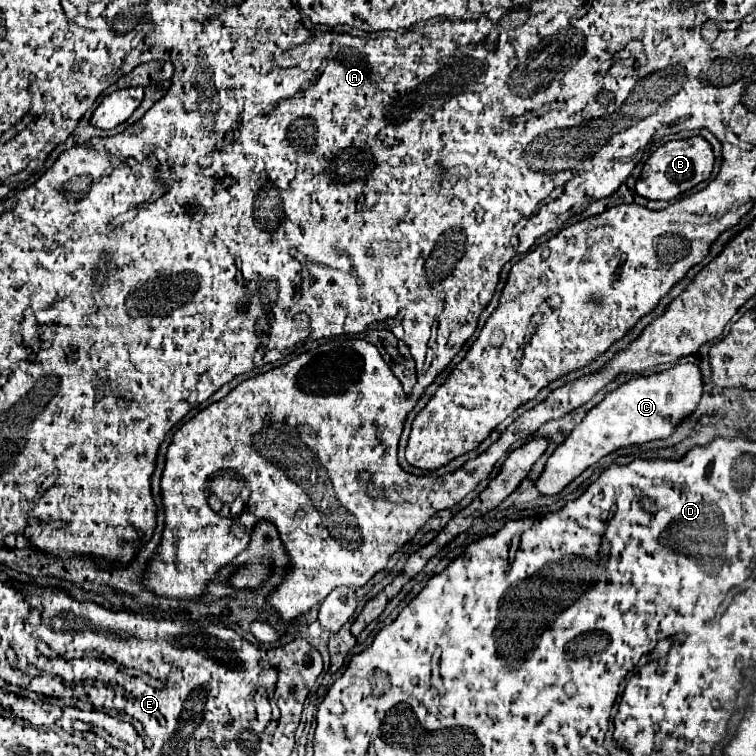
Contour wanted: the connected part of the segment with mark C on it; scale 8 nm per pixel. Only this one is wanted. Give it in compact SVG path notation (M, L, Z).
M683 363L673 369L653 373L647 377L635 377L621 387L609 391L605 399L595 405L585 419L575 425L569 437L547 459L541 477L535 487L541 495L557 495L567 483L581 475L589 465L609 455L619 447L647 443L653 439L667 439L673 427L697 409L703 393L703 377L697 363Z

